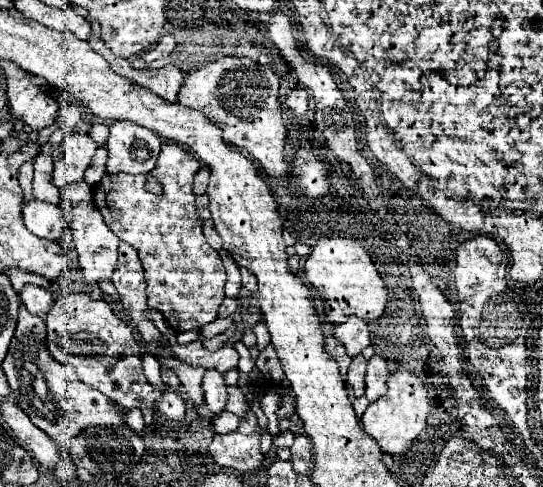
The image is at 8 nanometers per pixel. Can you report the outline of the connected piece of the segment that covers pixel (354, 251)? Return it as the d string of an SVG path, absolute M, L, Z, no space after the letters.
M324 239L310 249L304 261L304 277L322 299L324 319L330 323L344 323L350 315L358 315L364 321L374 321L386 309L386 291L382 287L380 273L370 255L354 239Z

